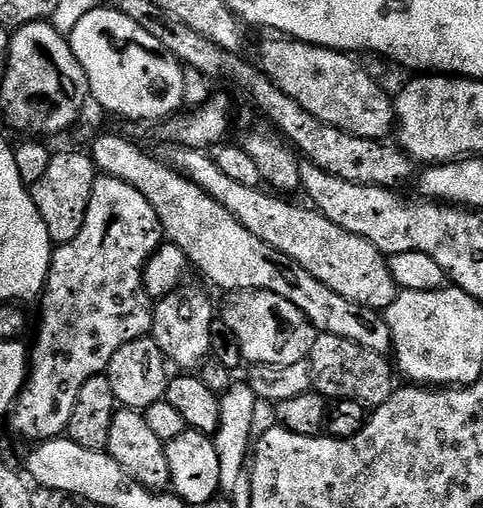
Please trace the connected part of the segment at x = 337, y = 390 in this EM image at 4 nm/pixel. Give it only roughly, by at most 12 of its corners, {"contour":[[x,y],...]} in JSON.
{"contour":[[318,333],[313,388],[331,402],[392,399],[395,366],[340,335]]}

